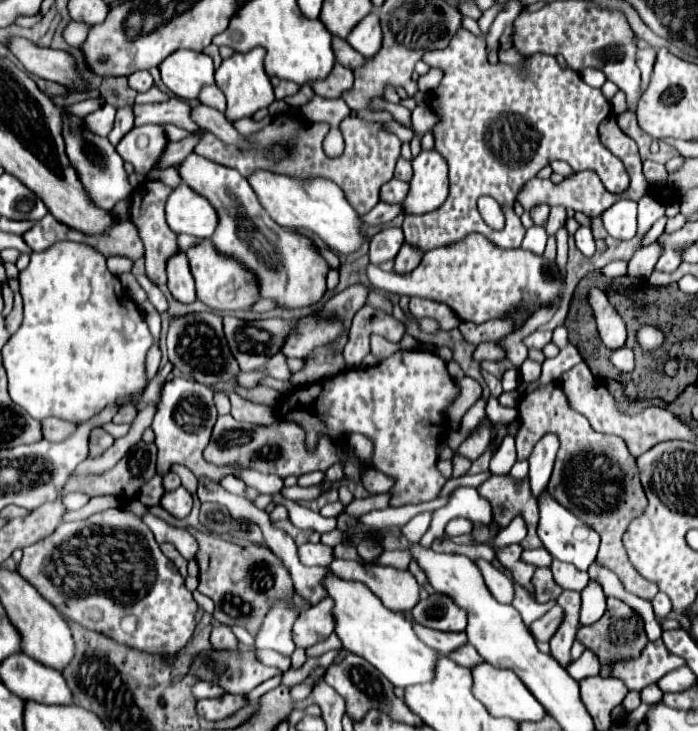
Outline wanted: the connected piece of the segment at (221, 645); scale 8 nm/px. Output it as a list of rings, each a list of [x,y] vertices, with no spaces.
[[[217,626],[211,632],[211,648],[213,650],[231,650],[231,652],[237,652],[239,650],[239,642],[237,642],[235,634],[231,632],[231,628]]]

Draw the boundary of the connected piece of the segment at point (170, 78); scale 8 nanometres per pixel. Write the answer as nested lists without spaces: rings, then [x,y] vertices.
[[[175,50],[159,64],[163,84],[179,98],[195,102],[201,86],[215,84],[213,60],[203,52]]]

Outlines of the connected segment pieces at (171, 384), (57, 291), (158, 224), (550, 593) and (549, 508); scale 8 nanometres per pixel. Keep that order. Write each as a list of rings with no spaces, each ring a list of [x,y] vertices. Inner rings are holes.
[[[173,378],[165,382],[163,388],[163,398],[159,402],[159,410],[155,414],[155,420],[151,424],[155,432],[155,446],[157,446],[157,474],[167,474],[173,464],[183,464],[187,466],[197,478],[209,478],[213,482],[219,482],[225,476],[235,476],[243,480],[247,486],[253,486],[261,494],[275,494],[283,488],[283,480],[277,476],[267,476],[251,468],[241,468],[237,464],[233,466],[213,466],[203,458],[203,450],[209,444],[211,438],[211,428],[215,424],[217,410],[213,404],[213,392],[195,382],[195,380],[185,380],[185,378]]]
[[[57,242],[43,252],[33,252],[29,266],[19,274],[25,316],[21,328],[3,346],[3,366],[9,378],[9,394],[33,418],[55,416],[69,422],[87,422],[119,396],[129,396],[145,386],[145,354],[153,336],[137,304],[127,298],[119,280],[107,270],[103,256],[77,242]]]
[[[147,180],[133,190],[131,220],[139,228],[139,236],[145,244],[145,272],[147,272],[147,278],[157,286],[163,286],[167,282],[165,262],[167,262],[167,258],[173,256],[173,252],[177,252],[175,232],[169,230],[169,226],[165,222],[165,198],[169,196],[169,190],[171,190],[169,186],[165,186],[161,182],[153,182],[153,180]]]
[[[549,568],[537,570],[533,576],[533,584],[535,584],[535,592],[537,592],[537,602],[541,602],[541,604],[559,598],[559,594],[563,592],[563,588],[555,584]]]
[[[547,490],[537,498],[537,502],[539,502],[539,514],[541,514],[537,534],[543,542],[543,546],[551,552],[553,558],[557,558],[561,562],[569,562],[579,570],[587,570],[597,556],[599,534],[591,526],[581,522],[579,518],[573,518],[573,514],[567,508],[563,508]]]

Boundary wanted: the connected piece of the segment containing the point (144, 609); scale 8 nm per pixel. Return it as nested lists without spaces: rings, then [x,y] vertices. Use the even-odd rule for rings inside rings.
[[[111,508],[93,514],[83,522],[59,524],[51,536],[23,548],[19,574],[67,618],[149,654],[175,658],[177,652],[191,640],[197,626],[195,614],[199,606],[185,588],[183,576],[159,550],[159,544],[155,542],[153,532],[145,526],[143,518],[129,510]]]

